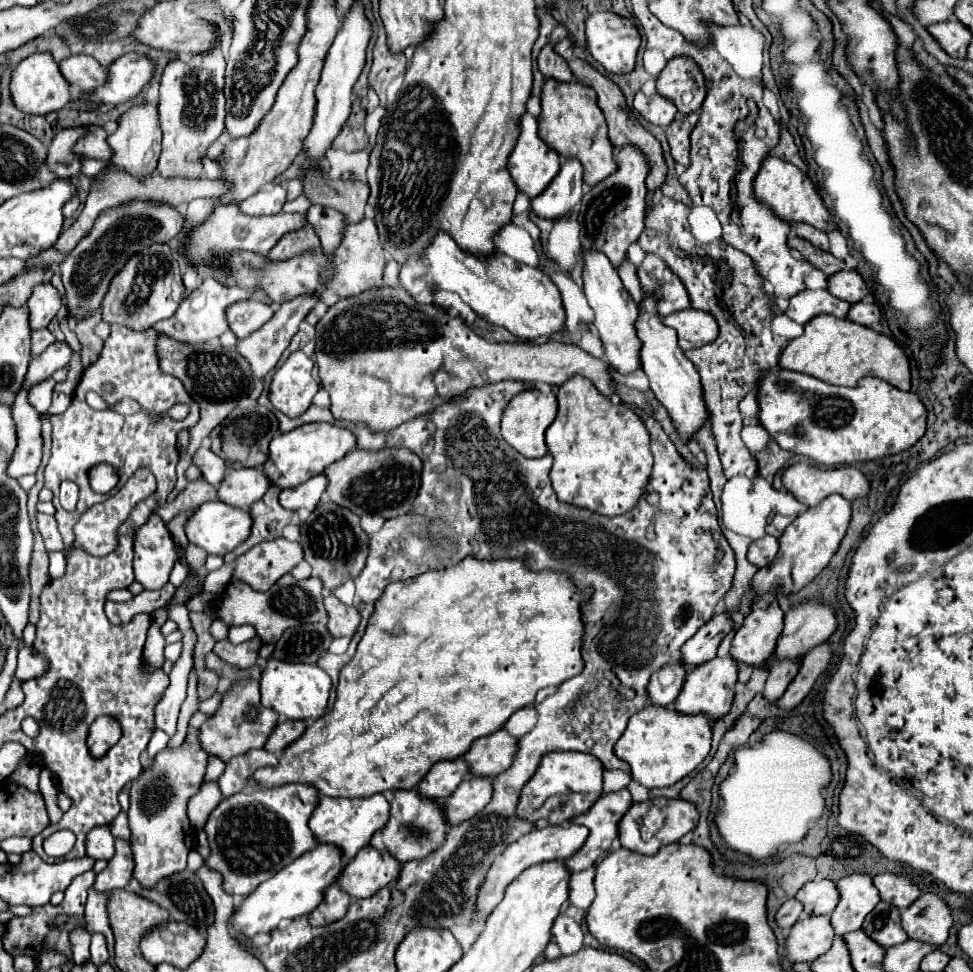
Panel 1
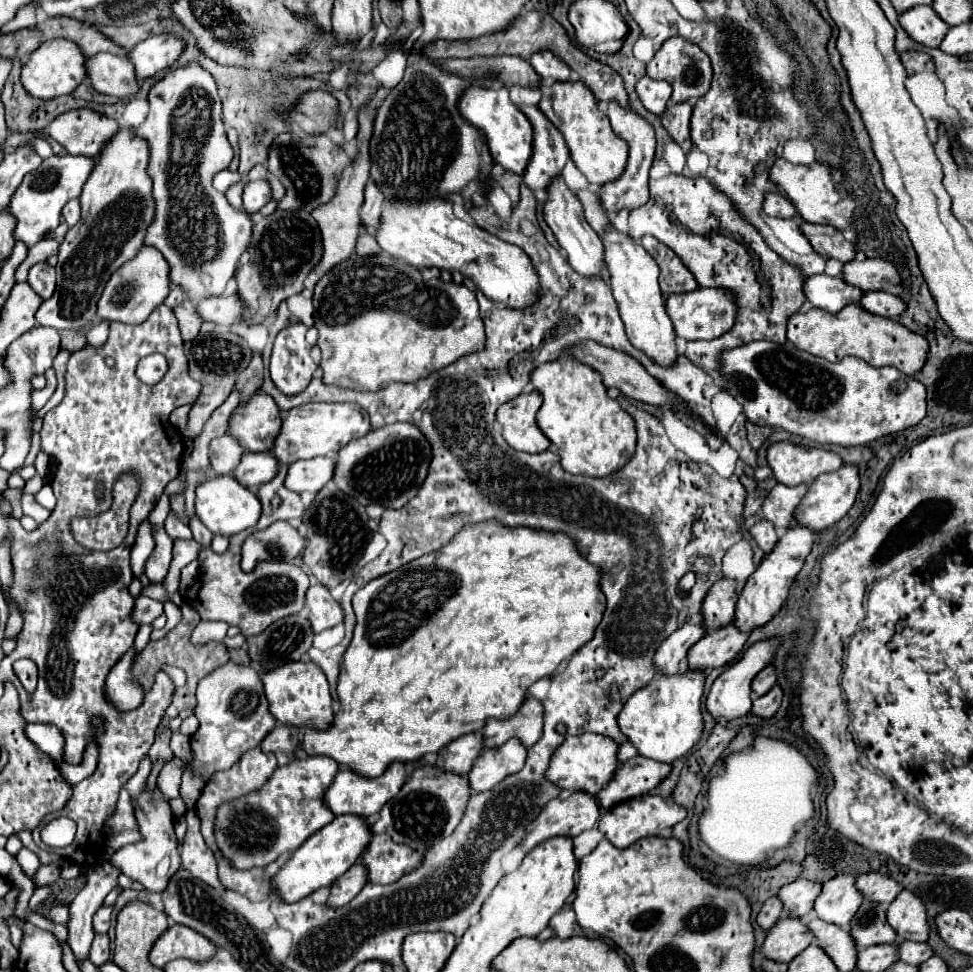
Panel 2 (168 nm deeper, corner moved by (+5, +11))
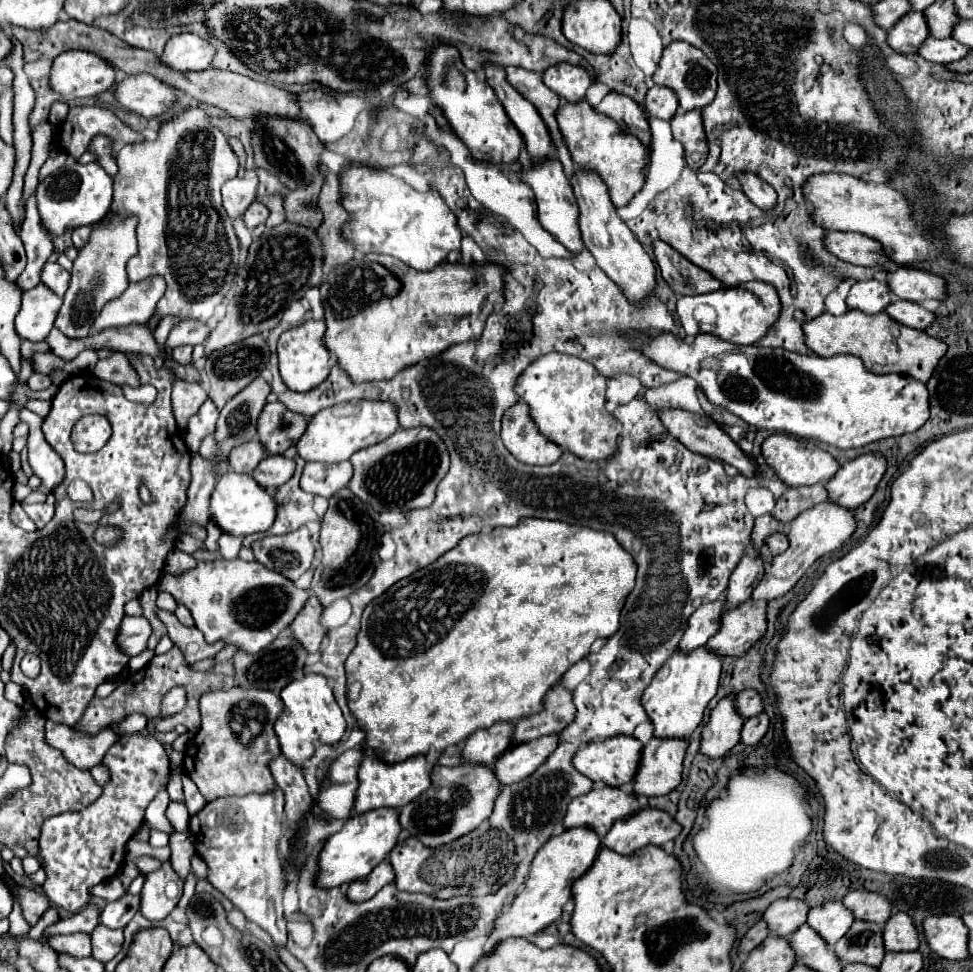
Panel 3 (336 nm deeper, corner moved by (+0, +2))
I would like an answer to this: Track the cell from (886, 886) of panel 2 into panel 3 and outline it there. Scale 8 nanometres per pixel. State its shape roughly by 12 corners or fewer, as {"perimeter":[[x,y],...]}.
{"perimeter":[[866,890],[848,892],[842,904],[856,920],[884,924],[892,904]]}

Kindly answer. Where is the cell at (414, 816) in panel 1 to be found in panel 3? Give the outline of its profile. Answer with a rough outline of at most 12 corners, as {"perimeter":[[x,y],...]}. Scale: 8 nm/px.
{"perimeter":[[436,766],[400,810],[404,834],[430,848],[492,814],[490,766]]}

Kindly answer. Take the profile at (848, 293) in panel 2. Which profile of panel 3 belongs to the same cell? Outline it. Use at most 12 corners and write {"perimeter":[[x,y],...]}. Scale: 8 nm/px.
{"perimeter":[[854,282],[848,308],[878,314],[892,302],[886,282]]}

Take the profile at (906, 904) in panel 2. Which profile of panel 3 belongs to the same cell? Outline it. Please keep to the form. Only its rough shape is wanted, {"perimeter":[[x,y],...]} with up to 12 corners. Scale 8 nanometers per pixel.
{"perimeter":[[908,914],[888,918],[882,932],[888,952],[918,950]]}

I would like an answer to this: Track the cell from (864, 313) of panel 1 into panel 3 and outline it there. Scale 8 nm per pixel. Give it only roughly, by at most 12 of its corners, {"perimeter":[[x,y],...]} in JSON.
{"perimeter":[[894,300],[886,310],[890,318],[916,330],[936,320],[920,304]]}

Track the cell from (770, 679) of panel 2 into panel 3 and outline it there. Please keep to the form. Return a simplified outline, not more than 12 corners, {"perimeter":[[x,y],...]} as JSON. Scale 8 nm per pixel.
{"perimeter":[[742,690],[734,698],[734,708],[742,718],[762,712],[756,690]]}

